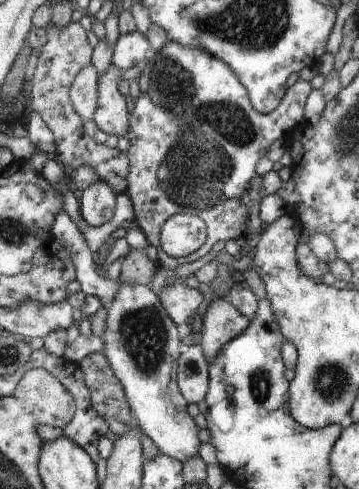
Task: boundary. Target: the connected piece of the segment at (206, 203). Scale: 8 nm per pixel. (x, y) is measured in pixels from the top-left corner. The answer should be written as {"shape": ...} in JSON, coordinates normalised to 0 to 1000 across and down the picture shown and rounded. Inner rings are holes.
{"shape":[[[471,82],[465,92],[448,96],[448,104],[415,108],[409,129],[396,135],[387,182],[393,194],[359,239],[365,301],[351,311],[359,358],[340,380],[373,425],[370,450],[398,472],[412,501],[437,509],[440,544],[487,550],[577,521],[610,493],[685,493],[688,485],[708,485],[710,476],[727,481],[749,456],[724,448],[733,362],[713,354],[713,337],[724,325],[744,321],[763,288],[791,282],[797,272],[847,247],[847,219],[869,186],[864,168],[833,164],[797,184],[766,227],[730,235],[710,227],[688,182],[616,121],[582,112],[577,104],[515,96],[493,84]],[[487,440],[554,444],[571,456],[579,481],[552,513],[510,528],[474,526],[448,507],[448,464]]]}

